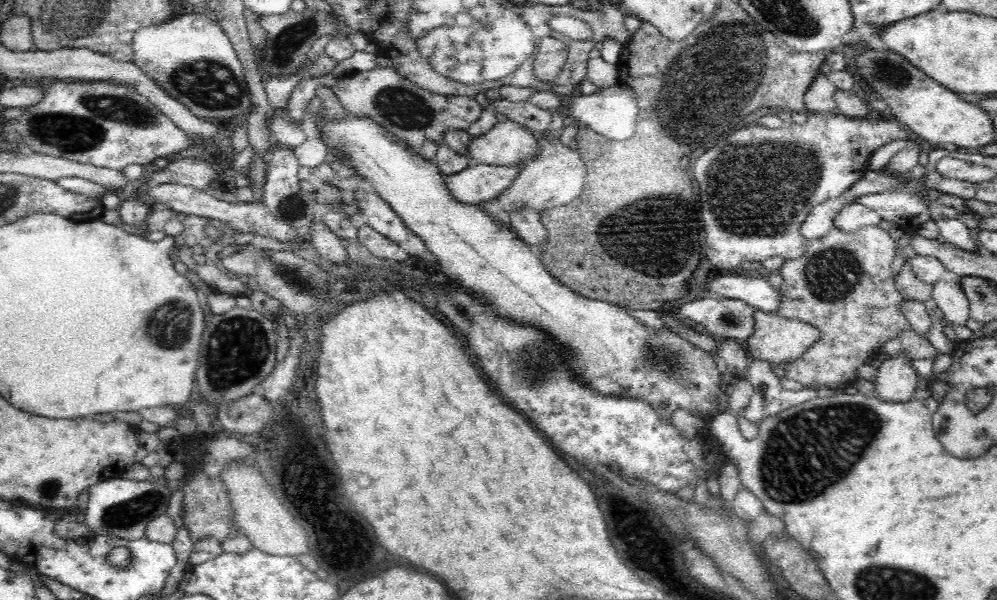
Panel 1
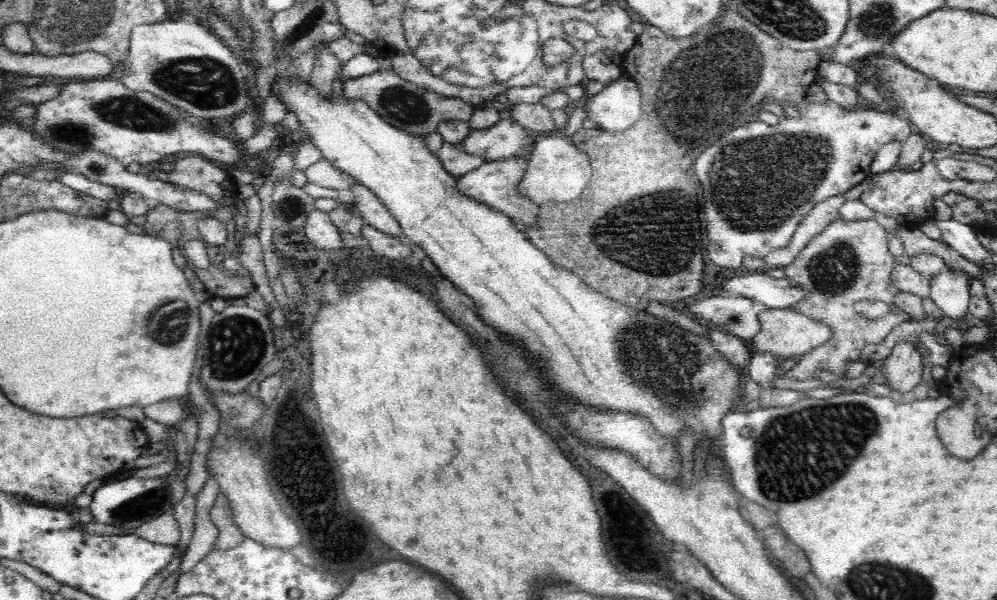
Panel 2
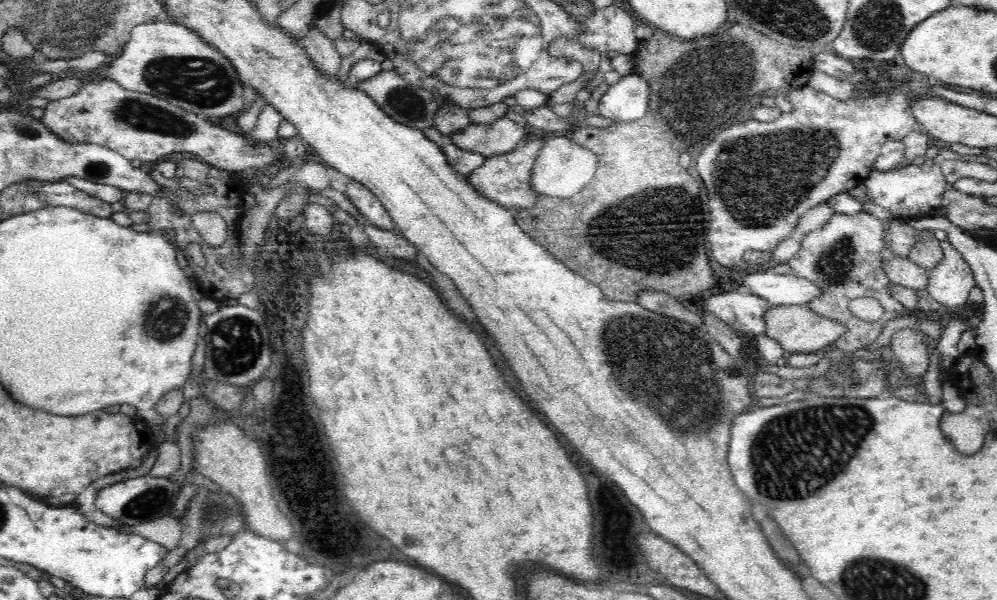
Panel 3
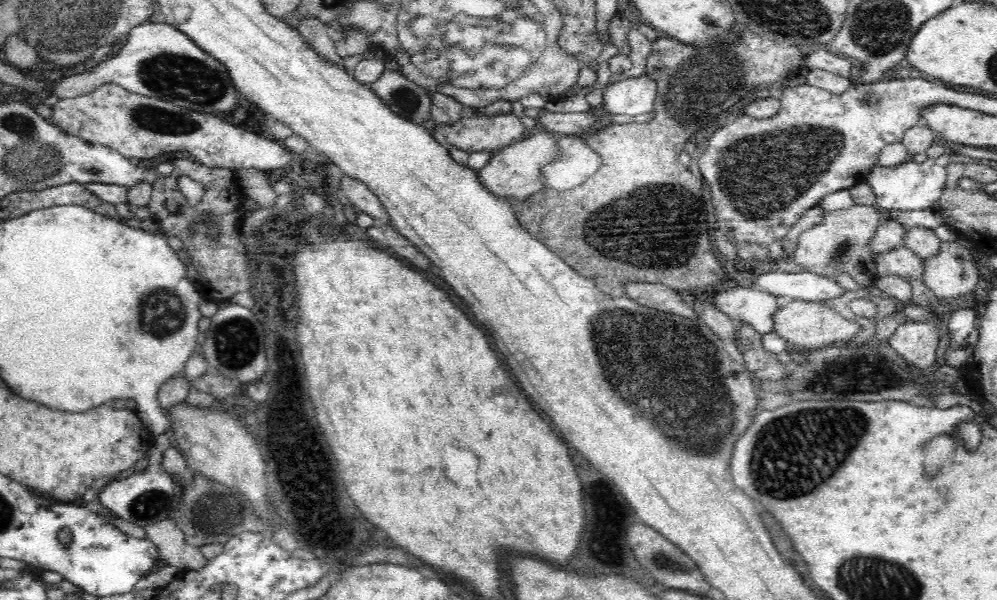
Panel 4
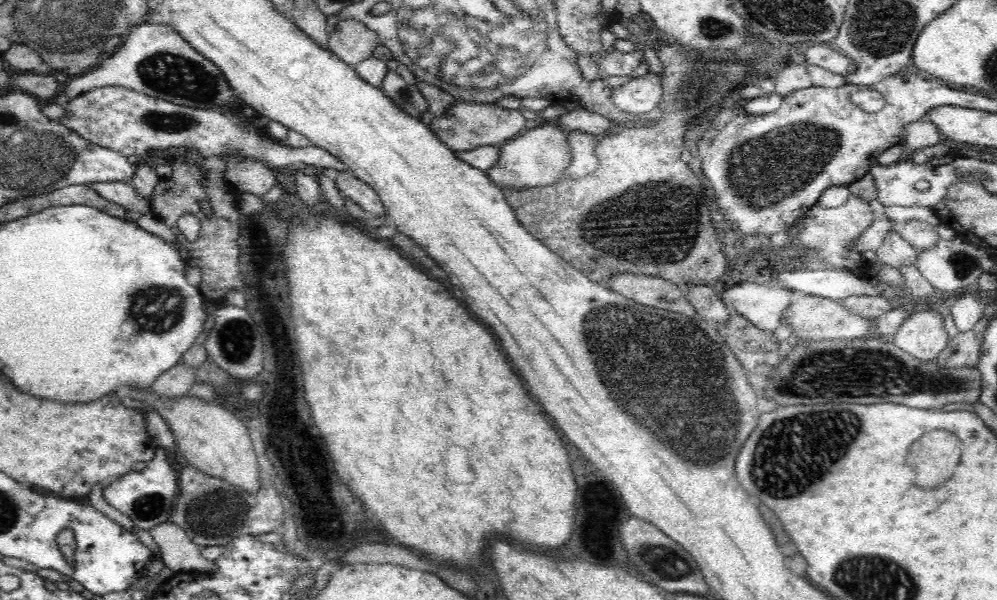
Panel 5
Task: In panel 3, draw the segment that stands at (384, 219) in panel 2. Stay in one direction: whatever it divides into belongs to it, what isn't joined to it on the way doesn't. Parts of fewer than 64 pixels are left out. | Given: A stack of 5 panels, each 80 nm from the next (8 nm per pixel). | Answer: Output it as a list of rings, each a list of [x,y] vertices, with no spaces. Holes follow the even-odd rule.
[[[351,181],[347,185],[346,196],[366,218],[364,224],[376,226],[385,231],[396,231],[391,214],[378,201],[376,195],[362,183]]]

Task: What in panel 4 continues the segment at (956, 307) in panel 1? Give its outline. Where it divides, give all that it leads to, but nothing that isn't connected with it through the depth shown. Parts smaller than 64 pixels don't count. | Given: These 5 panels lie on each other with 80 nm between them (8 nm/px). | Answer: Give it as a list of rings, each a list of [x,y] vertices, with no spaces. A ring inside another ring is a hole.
[[[941,241],[940,252],[925,262],[923,281],[938,300],[956,300],[972,292],[979,283],[978,269],[974,265],[974,251],[958,241]]]

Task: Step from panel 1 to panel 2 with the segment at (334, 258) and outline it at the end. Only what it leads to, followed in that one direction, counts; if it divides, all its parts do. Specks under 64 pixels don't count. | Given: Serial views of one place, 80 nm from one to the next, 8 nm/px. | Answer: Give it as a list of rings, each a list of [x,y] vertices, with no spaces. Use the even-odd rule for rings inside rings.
[[[317,209],[312,211],[304,229],[308,241],[318,250],[331,254],[344,249],[341,234],[338,233],[336,226],[332,225],[327,212]]]

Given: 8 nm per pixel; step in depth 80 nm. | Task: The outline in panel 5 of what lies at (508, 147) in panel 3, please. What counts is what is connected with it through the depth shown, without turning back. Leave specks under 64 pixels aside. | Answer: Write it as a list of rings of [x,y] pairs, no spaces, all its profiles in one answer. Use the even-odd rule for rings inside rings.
[[[457,101],[444,118],[434,118],[431,130],[437,140],[453,151],[469,151],[483,146],[499,146],[516,140],[525,132],[526,119],[518,110],[507,110],[492,104],[471,104]]]

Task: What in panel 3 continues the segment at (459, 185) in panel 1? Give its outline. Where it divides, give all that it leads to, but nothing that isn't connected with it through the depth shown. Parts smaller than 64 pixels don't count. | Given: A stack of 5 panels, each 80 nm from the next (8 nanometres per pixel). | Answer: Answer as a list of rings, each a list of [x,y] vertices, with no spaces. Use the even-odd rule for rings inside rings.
[[[539,137],[536,142],[516,147],[516,150],[508,154],[487,158],[484,164],[473,170],[466,176],[466,179],[476,189],[476,193],[482,195],[483,198],[488,198],[490,202],[496,202],[511,214],[516,216],[522,210],[530,212],[536,206],[537,200],[534,189],[530,187],[530,172],[532,172],[532,164],[534,164],[534,158],[540,150],[540,145],[541,138]]]

